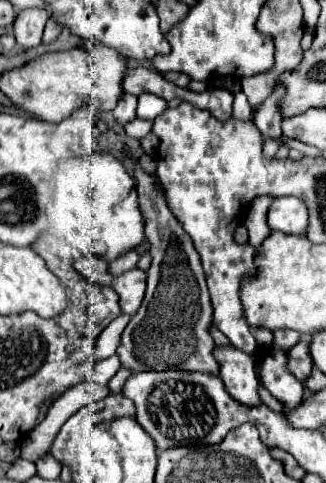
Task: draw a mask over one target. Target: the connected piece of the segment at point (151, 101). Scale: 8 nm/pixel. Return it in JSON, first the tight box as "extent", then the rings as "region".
{"extent":[138,93,168,121],"region":[[[144,93],[138,97],[138,117],[152,121],[158,113],[162,113],[168,107],[168,103],[152,93]]]}

